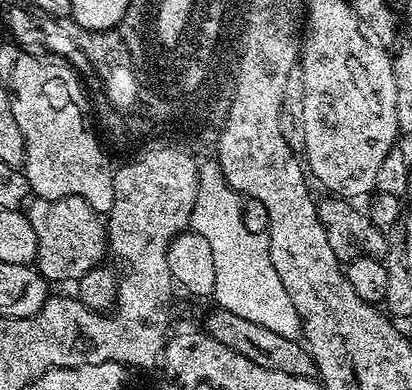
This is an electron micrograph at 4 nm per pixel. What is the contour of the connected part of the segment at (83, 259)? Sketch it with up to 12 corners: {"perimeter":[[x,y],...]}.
{"perimeter":[[37,197],[35,268],[76,282],[106,260],[107,225],[78,197]]}

